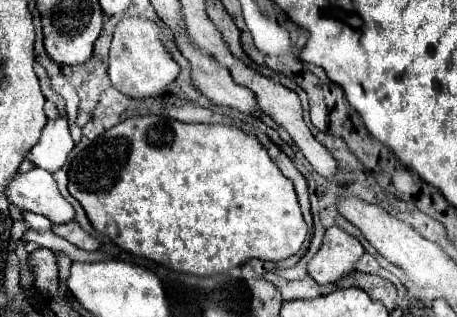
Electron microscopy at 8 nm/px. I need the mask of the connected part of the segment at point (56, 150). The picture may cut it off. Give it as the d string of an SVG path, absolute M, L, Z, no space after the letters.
M60 114L58 118L52 118L46 122L42 130L42 138L38 140L38 144L32 148L28 156L34 162L34 166L44 168L48 172L56 172L64 166L66 156L70 154L72 148L74 148L74 142L70 138L68 118Z

